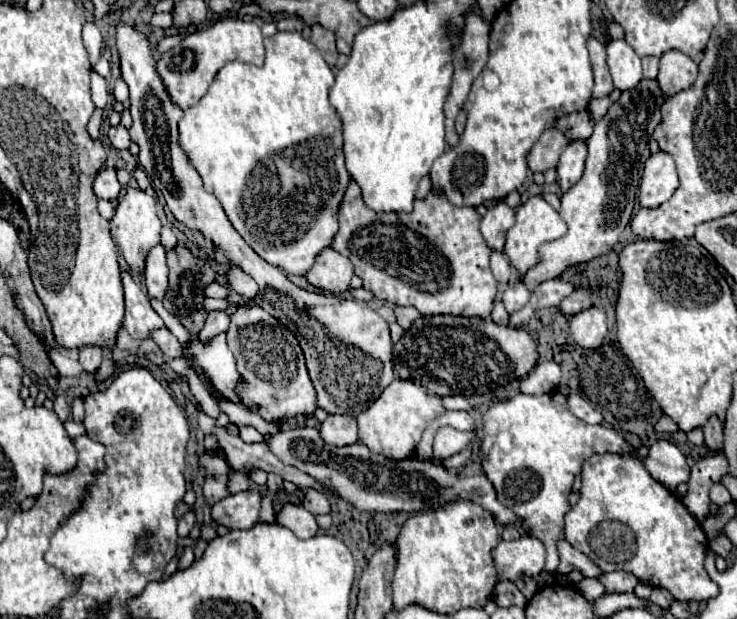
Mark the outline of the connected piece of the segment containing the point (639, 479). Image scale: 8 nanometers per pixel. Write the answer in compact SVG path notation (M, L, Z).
M614 453L592 455L582 465L582 487L578 503L566 513L564 527L566 541L592 559L602 571L628 571L650 587L662 587L672 593L676 601L708 601L720 591L704 569L708 539L700 523L680 503L680 499L658 483L646 469L642 459Z

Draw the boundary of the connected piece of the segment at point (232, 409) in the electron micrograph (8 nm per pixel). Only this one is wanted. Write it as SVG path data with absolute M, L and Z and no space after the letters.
M208 385L208 389L210 389L212 397L218 401L218 405L220 405L220 411L222 411L222 413L226 413L226 415L230 417L230 421L232 421L232 423L236 423L236 425L252 425L252 427L254 427L254 429L258 429L262 435L280 431L280 425L272 425L272 423L266 423L266 421L264 421L260 415L246 411L246 409L244 409L240 403L228 401L226 397L218 395L218 393L214 391L214 387L212 387L212 385Z

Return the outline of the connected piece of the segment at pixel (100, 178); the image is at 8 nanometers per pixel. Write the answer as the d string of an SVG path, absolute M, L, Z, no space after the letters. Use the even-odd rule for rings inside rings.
M106 167L102 169L96 179L94 179L94 193L96 197L100 199L108 199L108 201L114 201L120 193L120 183L116 179L116 171L112 167Z

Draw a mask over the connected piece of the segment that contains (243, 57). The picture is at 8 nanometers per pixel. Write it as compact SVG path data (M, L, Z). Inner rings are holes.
M222 19L210 27L196 29L186 37L184 45L178 45L160 55L160 59L156 61L156 71L160 73L160 79L164 81L164 87L172 97L172 103L176 103L180 109L188 109L200 101L218 69L230 61L254 63L258 67L264 63L264 43L260 27L256 23L242 19Z

